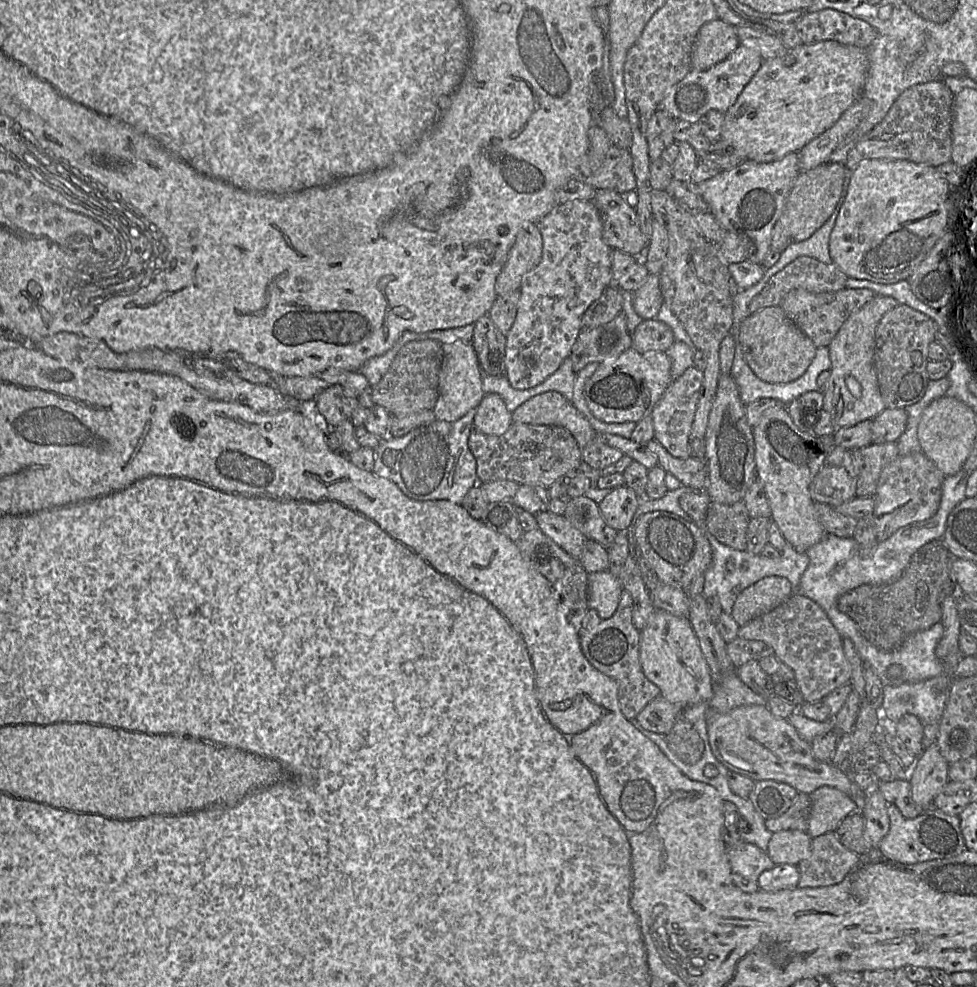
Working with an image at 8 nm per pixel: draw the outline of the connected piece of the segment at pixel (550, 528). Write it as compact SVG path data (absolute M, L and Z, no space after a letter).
M547 510L536 514L538 528L570 556L580 559L588 538L575 528L564 515Z

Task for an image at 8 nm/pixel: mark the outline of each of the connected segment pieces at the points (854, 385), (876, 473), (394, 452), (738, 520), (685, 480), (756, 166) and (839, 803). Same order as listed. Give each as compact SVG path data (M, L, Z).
M877 295L873 300L863 305L848 317L827 347L831 360L830 377L827 384L819 390L824 395L823 409L830 414L836 429L852 426L865 420L872 420L886 409L879 391L874 368L875 335L876 328L884 314L898 305L898 301L893 297Z
M896 442L850 450L857 477L856 496L875 496L885 466L899 456Z
M475 409L469 410L456 421L433 420L419 426L402 437L387 436L374 449L372 472L394 482L409 498L426 501L445 499L461 504L467 492L479 483L476 460L468 447L473 430Z
M711 501L705 524L707 531L720 543L738 551L746 551L750 519L742 501L730 505Z
M654 438L646 445L657 456L658 466L667 474L677 478L683 487L689 487L693 490L705 490L707 465L704 459L695 457L681 459L673 457Z
M793 152L769 163L743 160L739 165L722 170L713 178L697 185L701 197L721 228L725 232L736 233L744 240L746 260L761 264L770 251L773 227L784 210L799 173L799 154Z
M821 786L809 796L811 812L807 833L811 838L836 831L843 819L858 809L849 795L830 786Z

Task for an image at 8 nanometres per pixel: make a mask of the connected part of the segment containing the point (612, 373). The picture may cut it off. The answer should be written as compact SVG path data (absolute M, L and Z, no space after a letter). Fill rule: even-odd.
M630 347L616 358L599 364L585 384L584 396L595 418L606 423L638 423L650 416L672 381L671 360L665 352L639 352Z

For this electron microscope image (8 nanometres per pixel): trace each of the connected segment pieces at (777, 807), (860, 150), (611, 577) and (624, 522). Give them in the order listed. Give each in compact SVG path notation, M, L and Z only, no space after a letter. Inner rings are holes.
M761 780L755 782L748 799L764 819L771 819L785 813L798 793L787 783Z
M942 79L904 90L885 117L848 152L845 167L854 171L863 160L908 160L938 167L951 161L953 101L955 93Z
M610 570L588 574L588 607L597 611L603 619L611 617L616 611L623 586L619 578Z
M626 486L610 489L612 491L598 503L600 513L605 523L616 531L629 530L641 498Z

